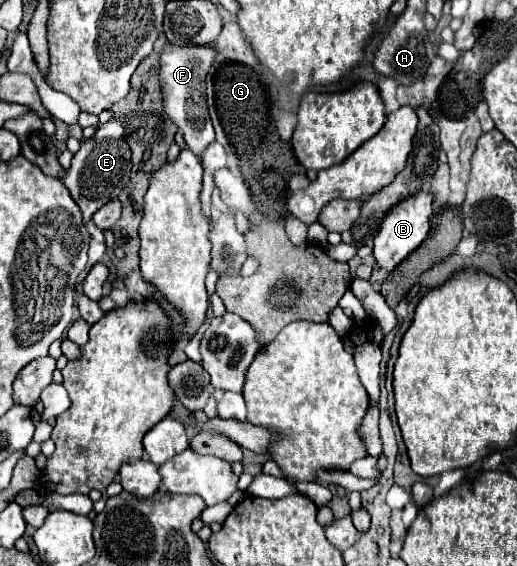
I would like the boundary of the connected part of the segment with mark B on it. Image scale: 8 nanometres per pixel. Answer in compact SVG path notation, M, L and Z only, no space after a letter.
M421 188L421 192L415 192L415 196L401 200L395 208L391 208L391 212L387 212L383 224L379 226L379 232L375 234L375 248L373 248L373 256L381 268L387 268L387 272L391 272L403 258L407 258L425 240L429 232L429 218L433 214L431 202L433 202L433 192L429 188Z

